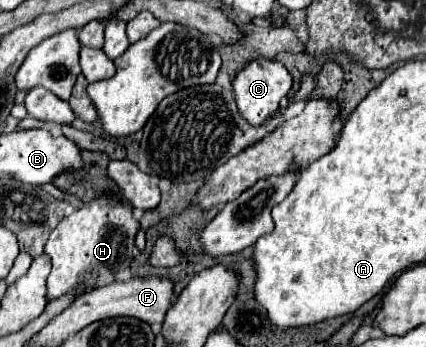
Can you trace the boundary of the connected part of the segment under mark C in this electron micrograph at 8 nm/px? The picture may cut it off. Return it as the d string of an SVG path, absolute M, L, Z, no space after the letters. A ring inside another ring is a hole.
M257 57L249 61L241 71L237 71L233 79L233 93L235 93L235 103L241 111L241 115L251 123L251 125L261 125L273 111L277 111L279 101L289 95L293 87L293 79L289 71L279 63L279 61L269 61L265 57Z

